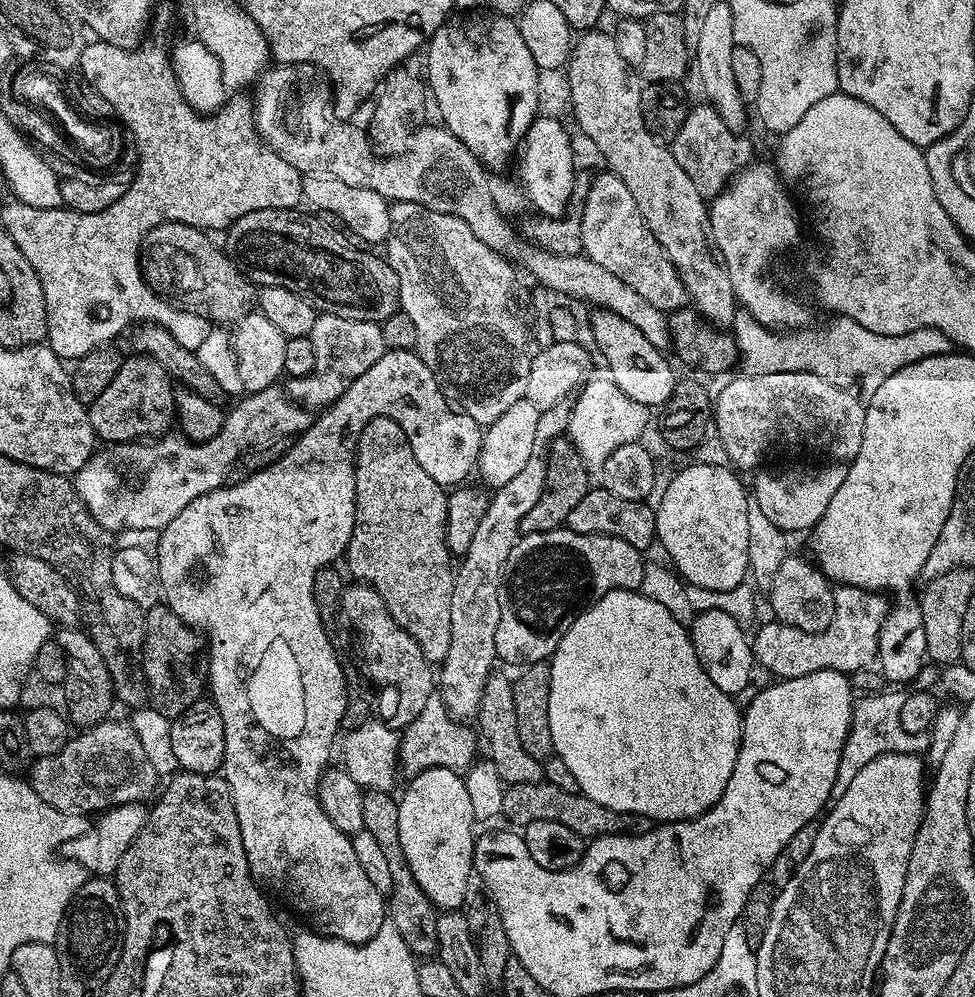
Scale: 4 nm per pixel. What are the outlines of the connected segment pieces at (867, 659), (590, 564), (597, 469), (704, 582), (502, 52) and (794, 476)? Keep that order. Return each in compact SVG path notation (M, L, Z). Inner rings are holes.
M849 584L839 585L835 593L834 618L826 630L807 632L779 622L762 625L752 640L755 663L782 680L802 678L802 674L814 674L818 670L855 674L871 669L878 660L880 631L890 611L889 597Z
M567 526L555 528L549 532L530 532L521 535L516 541L500 583L500 617L498 634L494 634L496 655L508 664L538 664L547 661L555 652L558 642L570 630L570 626L579 618L585 608L591 608L595 600L600 600L616 588L639 589L642 582L645 558L641 549L622 542L622 538L613 536L595 536L571 532Z
M589 377L573 399L567 437L575 446L590 474L601 473L606 458L620 446L635 443L640 434L640 422L630 418L631 400L622 394L610 378Z
M695 463L682 469L664 493L663 488L659 493L656 539L659 547L668 551L673 569L685 583L728 591L748 576L750 494L729 465Z
M484 14L469 20L449 18L433 34L426 45L428 52L428 76L426 88L440 111L443 127L450 130L485 166L504 164L517 155L524 136L536 121L540 108L540 76L530 49L522 42L520 25L513 17Z
M828 467L832 468L800 468L797 472L780 473L757 471L751 495L758 502L758 506L762 506L762 512L774 522L774 526L781 528L786 534L807 533L815 528L822 514L826 514L830 498L838 494L838 486L844 481L843 467Z

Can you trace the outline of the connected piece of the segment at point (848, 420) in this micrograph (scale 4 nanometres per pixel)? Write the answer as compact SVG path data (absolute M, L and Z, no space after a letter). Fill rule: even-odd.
M809 372L778 373L778 374L740 374L729 379L728 385L720 395L714 400L714 436L726 446L726 454L729 461L737 469L752 468L756 470L767 456L772 456L775 452L813 452L816 456L829 456L832 462L850 462L862 450L862 433L866 430L866 404L855 391L834 386L834 382L826 382L826 378L818 378L818 374Z

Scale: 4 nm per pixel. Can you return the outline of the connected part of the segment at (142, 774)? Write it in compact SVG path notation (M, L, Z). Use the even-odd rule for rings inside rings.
M106 719L76 734L80 736L73 735L58 754L33 759L26 779L42 802L59 812L99 814L123 804L153 799L157 791L156 768L139 734L126 721L116 719Z

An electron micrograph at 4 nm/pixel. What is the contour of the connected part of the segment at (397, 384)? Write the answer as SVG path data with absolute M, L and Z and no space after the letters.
M385 350L382 358L362 374L336 401L325 407L312 424L295 437L292 442L292 449L278 462L258 470L250 478L246 478L237 484L229 483L227 486L215 488L213 492L202 494L174 518L165 528L160 529L160 541L158 550L154 553L158 574L160 575L160 590L163 603L167 604L182 622L186 622L190 627L199 630L206 637L206 647L208 649L208 683L210 689L210 699L216 705L218 714L222 714L222 730L226 730L226 754L224 755L224 767L222 775L224 781L230 786L230 794L234 802L234 810L238 814L238 826L242 830L242 846L246 850L248 865L252 871L253 877L261 885L273 888L280 896L285 896L294 907L300 912L309 912L312 915L315 931L333 936L335 940L345 940L351 944L365 944L382 930L386 923L386 896L378 890L378 886L373 886L370 878L366 878L366 873L362 871L362 865L358 863L358 854L354 854L352 837L348 836L330 818L326 818L326 810L322 810L322 802L318 796L318 786L325 768L329 767L332 756L332 743L336 740L336 734L341 731L343 711L346 710L347 698L350 693L349 686L344 685L344 668L340 665L340 660L336 657L336 652L332 649L332 640L330 632L324 628L322 618L319 617L318 608L314 600L314 578L315 574L322 567L335 565L336 556L345 555L348 543L352 537L352 531L356 525L356 487L354 478L356 477L356 443L366 426L379 416L390 418L402 426L406 438L413 442L418 442L418 455L422 462L422 470L434 478L434 482L445 486L460 486L465 483L468 475L473 475L480 458L480 438L482 435L481 425L474 422L459 407L450 403L449 397L445 396L440 381L436 375L431 372L416 355L411 352L394 352Z

